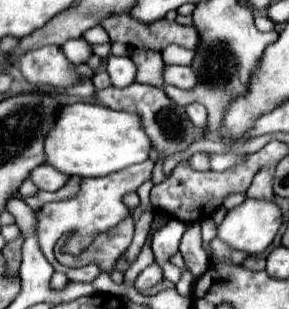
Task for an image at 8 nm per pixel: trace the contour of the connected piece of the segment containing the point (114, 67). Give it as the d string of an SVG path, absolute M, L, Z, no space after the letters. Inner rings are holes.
M110 56L106 60L106 70L112 78L112 84L118 88L130 86L136 78L136 66L128 56Z

